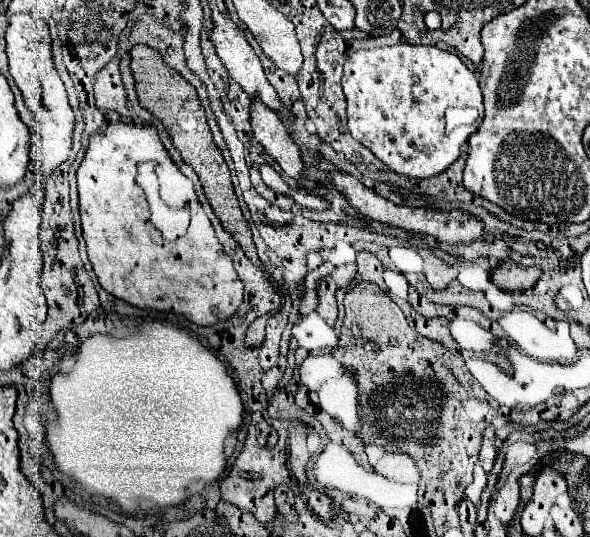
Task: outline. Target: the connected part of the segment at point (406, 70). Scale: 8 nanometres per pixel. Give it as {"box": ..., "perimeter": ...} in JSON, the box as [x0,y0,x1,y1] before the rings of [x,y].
{"box":[343,42,483,178],"perimeter":[[[399,42],[395,46],[383,46],[383,48],[371,48],[371,50],[357,50],[353,52],[347,62],[345,62],[345,72],[343,72],[343,92],[347,96],[347,118],[349,118],[349,132],[355,140],[359,140],[363,146],[367,146],[385,166],[389,166],[393,172],[409,176],[409,178],[431,178],[441,174],[445,168],[449,168],[461,154],[461,146],[467,142],[467,138],[479,128],[483,120],[483,98],[481,98],[481,88],[475,72],[471,72],[459,56],[441,50],[437,46],[411,45]]]}

